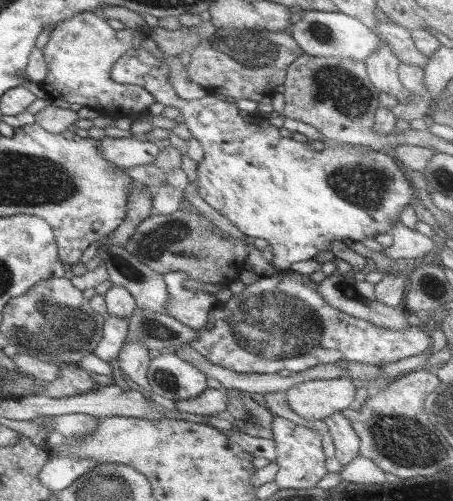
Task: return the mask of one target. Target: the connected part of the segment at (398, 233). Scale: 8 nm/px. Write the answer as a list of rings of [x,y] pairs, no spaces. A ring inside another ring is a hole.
[[[402,224],[393,226],[389,233],[392,238],[391,246],[384,248],[381,252],[389,260],[406,258],[413,263],[418,263],[420,258],[427,252],[431,252],[431,248],[433,248],[431,237],[427,237]]]

